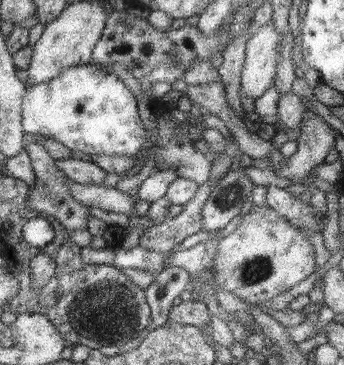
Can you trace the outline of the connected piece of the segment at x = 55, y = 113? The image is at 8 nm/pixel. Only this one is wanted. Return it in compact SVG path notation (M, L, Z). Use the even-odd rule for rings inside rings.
M92 64L74 65L48 82L26 88L22 116L25 133L43 134L90 156L138 156L148 141L132 92L115 73L102 73Z

